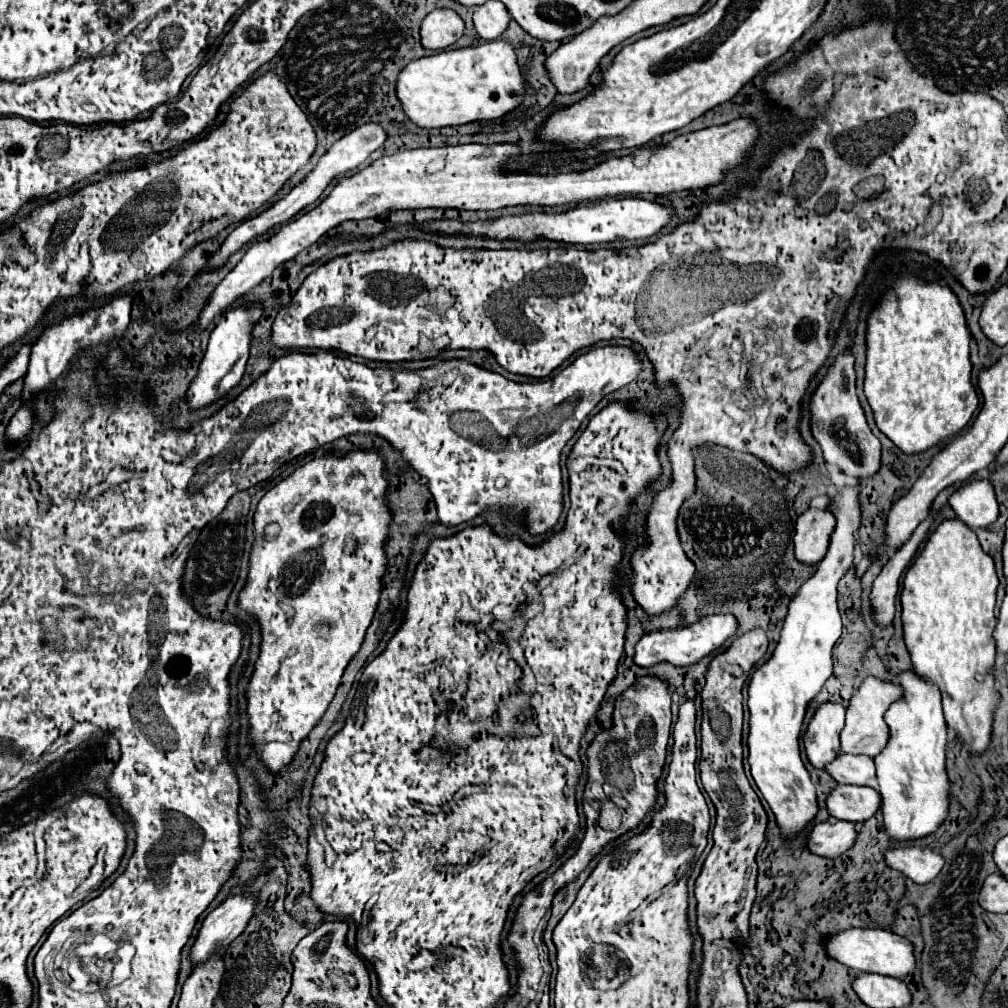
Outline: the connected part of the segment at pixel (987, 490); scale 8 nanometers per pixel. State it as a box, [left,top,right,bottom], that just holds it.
[949,479,999,529]

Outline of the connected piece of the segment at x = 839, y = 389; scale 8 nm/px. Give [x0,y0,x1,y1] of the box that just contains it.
[811,351,881,479]

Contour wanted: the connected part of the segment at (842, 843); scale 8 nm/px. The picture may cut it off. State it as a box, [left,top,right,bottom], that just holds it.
[807,821,857,857]

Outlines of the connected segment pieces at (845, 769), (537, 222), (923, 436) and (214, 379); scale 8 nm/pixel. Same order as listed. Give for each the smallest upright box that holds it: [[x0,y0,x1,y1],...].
[[825,755,877,789],[425,197,675,243],[865,277,979,453],[185,305,261,411]]

